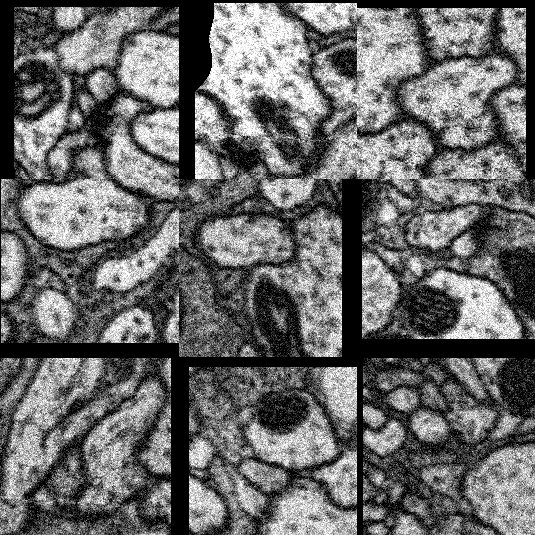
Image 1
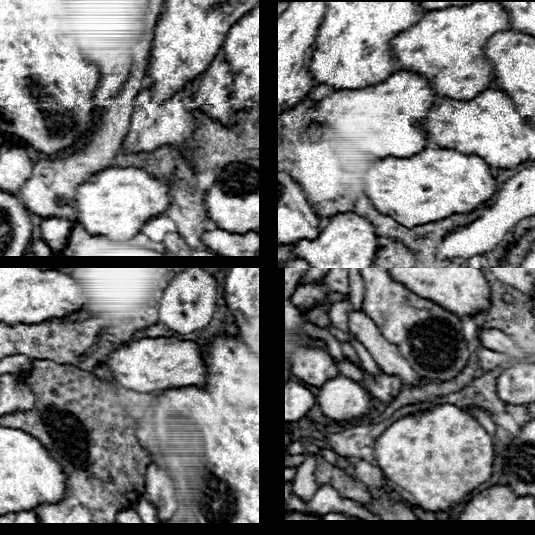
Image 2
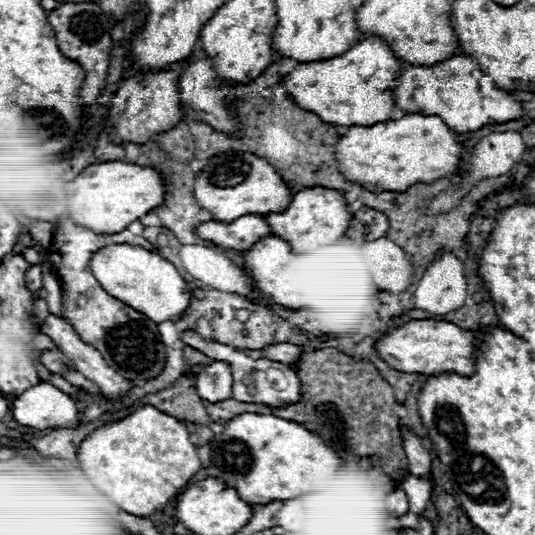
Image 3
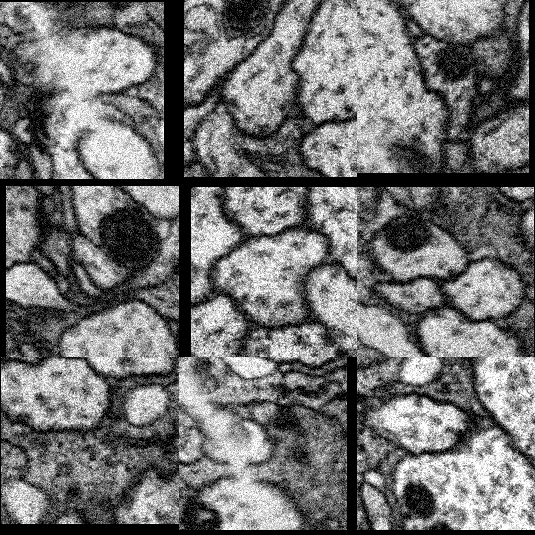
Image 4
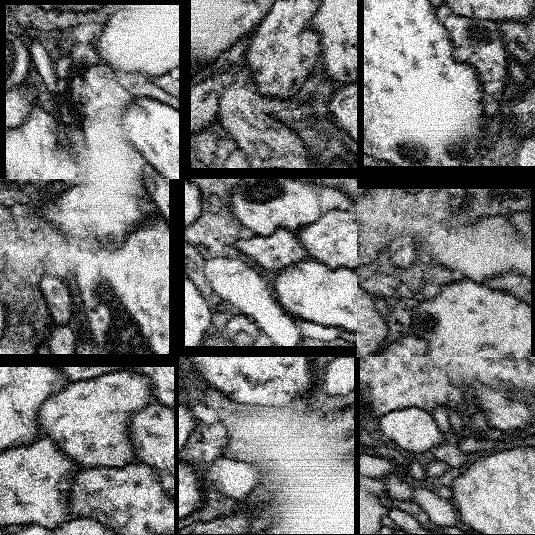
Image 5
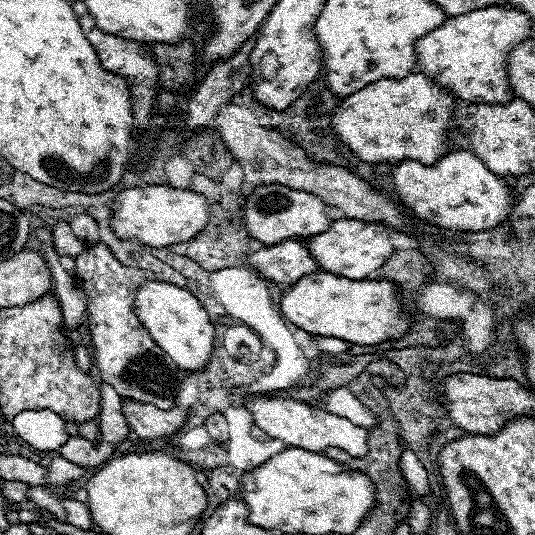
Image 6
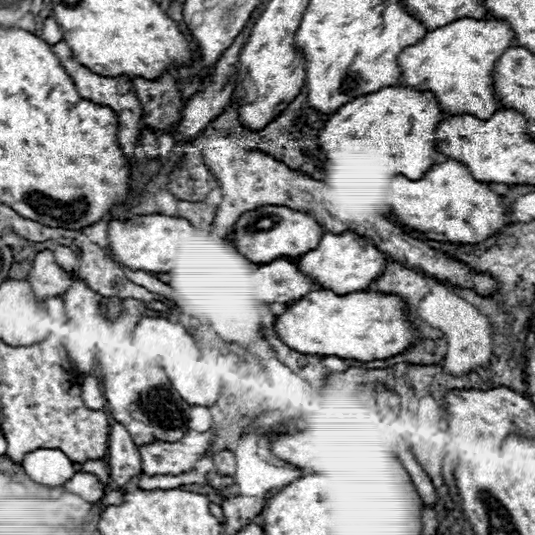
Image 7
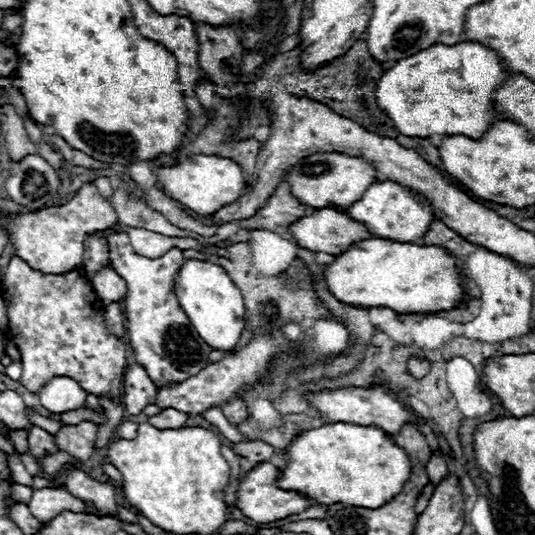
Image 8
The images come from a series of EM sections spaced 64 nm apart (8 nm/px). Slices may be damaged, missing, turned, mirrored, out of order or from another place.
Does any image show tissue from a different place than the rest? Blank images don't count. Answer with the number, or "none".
none

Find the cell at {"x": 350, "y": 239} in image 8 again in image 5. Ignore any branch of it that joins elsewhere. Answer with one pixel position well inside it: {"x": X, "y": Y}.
{"x": 277, "y": 252}

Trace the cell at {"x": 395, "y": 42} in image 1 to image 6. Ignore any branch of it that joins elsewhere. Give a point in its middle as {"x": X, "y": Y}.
{"x": 369, "y": 29}

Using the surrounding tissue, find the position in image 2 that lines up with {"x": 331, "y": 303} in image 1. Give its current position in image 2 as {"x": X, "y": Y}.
{"x": 237, "y": 421}

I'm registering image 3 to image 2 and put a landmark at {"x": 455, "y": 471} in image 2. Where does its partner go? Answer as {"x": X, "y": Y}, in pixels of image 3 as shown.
{"x": 157, "y": 468}

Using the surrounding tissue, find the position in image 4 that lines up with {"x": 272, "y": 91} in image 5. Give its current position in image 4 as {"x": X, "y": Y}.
{"x": 253, "y": 128}

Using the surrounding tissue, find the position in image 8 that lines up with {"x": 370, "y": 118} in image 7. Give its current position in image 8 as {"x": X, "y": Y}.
{"x": 422, "y": 73}

